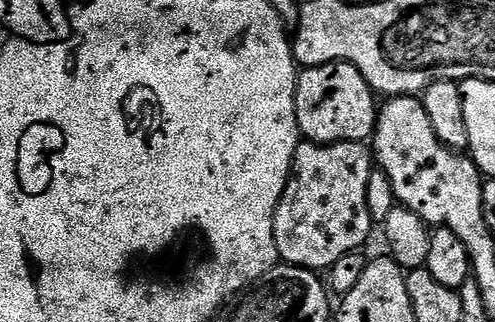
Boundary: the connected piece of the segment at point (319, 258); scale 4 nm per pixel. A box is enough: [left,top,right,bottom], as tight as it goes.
[274,141,374,273]

